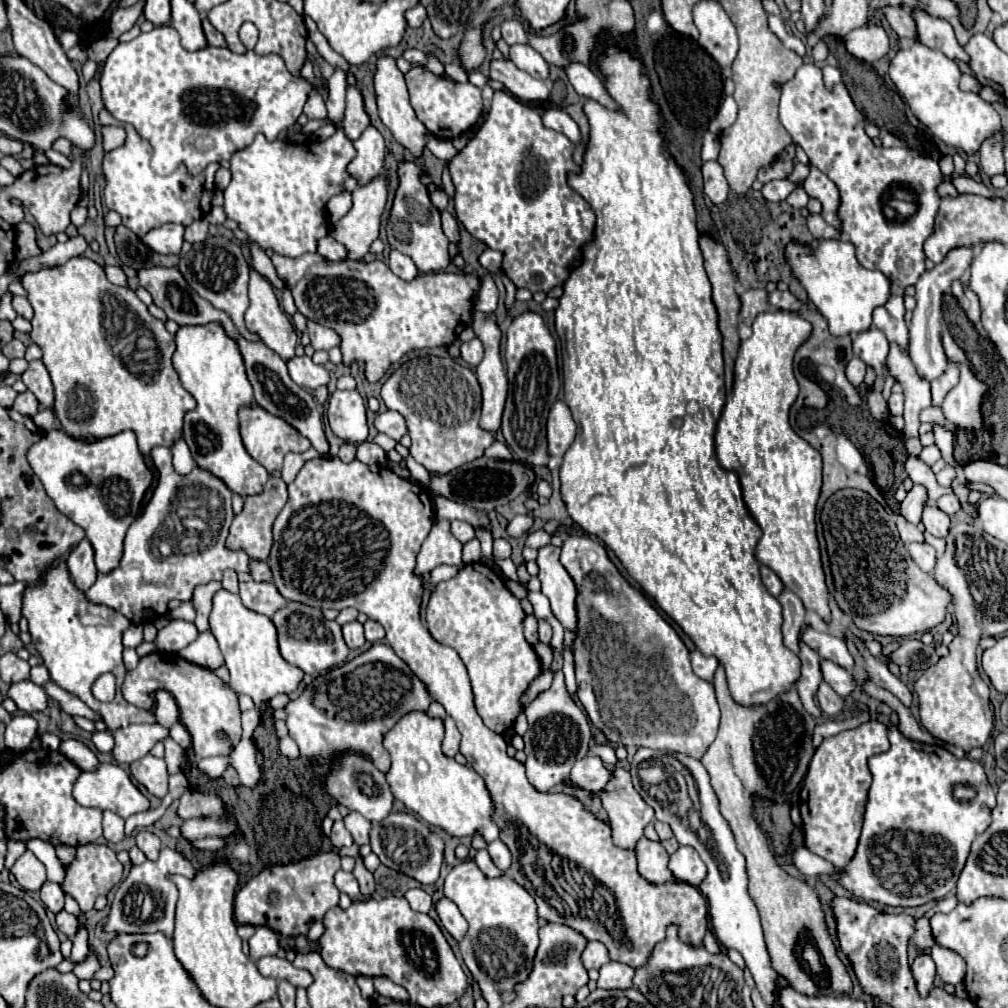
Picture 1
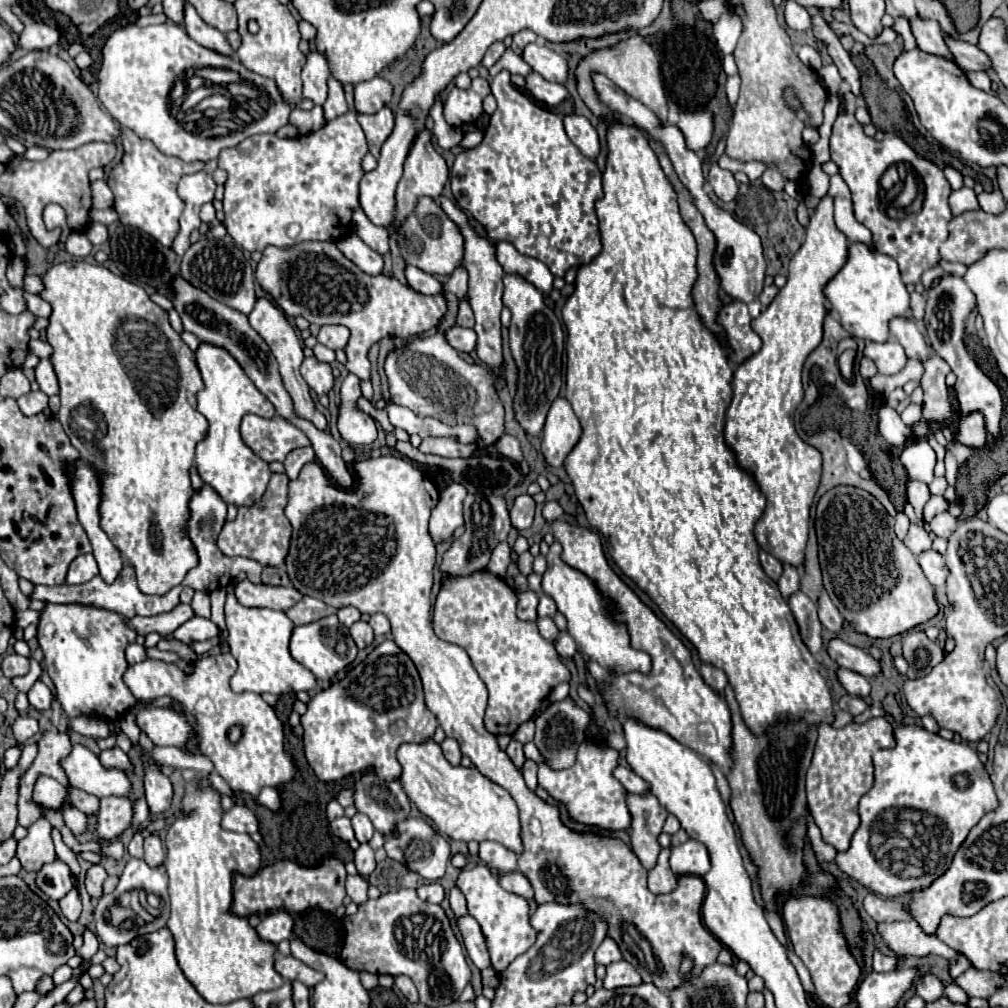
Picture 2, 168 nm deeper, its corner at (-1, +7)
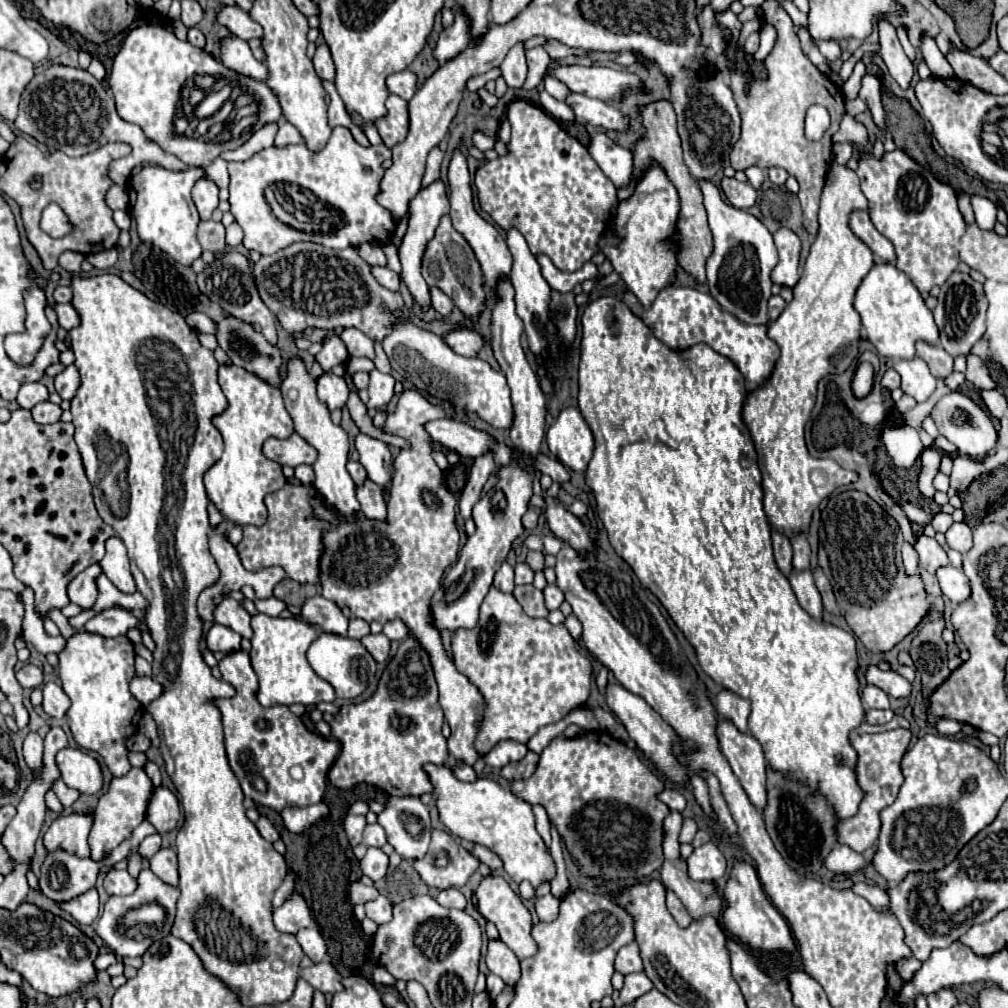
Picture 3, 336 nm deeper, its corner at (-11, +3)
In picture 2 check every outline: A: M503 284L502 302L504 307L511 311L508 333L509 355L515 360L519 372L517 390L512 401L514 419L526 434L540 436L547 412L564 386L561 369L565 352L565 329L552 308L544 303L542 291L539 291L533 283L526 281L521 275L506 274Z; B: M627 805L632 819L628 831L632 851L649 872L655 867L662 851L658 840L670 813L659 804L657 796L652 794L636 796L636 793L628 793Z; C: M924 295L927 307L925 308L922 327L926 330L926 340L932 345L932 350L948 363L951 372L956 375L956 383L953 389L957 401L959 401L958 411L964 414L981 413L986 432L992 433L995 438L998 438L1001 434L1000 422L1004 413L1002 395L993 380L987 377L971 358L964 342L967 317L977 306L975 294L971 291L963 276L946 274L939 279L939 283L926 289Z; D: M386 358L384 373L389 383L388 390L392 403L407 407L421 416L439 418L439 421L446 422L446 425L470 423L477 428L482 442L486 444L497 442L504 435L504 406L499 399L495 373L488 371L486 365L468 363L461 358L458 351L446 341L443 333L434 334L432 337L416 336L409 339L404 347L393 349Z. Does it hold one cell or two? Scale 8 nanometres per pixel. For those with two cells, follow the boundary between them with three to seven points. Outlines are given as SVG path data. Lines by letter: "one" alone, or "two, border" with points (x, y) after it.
A: one
B: one
C: one
D: one

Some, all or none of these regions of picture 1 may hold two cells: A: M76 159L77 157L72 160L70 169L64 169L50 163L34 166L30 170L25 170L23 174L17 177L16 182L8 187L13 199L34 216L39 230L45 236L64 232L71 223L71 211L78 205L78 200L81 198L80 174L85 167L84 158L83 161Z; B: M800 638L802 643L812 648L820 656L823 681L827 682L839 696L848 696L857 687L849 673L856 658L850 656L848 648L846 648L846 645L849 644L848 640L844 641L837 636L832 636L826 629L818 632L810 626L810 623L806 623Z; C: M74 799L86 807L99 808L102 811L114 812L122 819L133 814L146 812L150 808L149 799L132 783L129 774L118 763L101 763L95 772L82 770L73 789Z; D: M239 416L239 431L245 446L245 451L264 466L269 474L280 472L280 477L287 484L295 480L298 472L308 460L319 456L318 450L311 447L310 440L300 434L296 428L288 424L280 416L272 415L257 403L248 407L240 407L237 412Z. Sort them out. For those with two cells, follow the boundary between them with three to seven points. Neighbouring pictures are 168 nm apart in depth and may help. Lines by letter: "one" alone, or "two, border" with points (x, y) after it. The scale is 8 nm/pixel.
A: one
B: two, border (821, 659), (830, 659), (849, 670)
C: one
D: two, border (311, 447), (300, 452), (289, 452), (282, 459), (280, 471)

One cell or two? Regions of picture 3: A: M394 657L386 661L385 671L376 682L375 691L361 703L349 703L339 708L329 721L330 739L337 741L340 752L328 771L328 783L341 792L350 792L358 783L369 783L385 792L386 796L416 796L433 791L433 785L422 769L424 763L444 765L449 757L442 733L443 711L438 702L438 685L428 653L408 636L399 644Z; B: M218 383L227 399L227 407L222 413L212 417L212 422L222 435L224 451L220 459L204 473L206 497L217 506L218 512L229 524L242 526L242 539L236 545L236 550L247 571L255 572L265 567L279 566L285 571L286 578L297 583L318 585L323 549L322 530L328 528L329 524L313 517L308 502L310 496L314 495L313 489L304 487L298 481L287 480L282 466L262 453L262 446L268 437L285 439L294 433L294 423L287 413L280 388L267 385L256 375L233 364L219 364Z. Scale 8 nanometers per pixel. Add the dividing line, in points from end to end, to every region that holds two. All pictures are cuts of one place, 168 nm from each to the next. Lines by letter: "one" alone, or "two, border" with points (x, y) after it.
A: one
B: two, border (288, 482), (263, 499), (267, 515), (262, 524), (242, 526)

